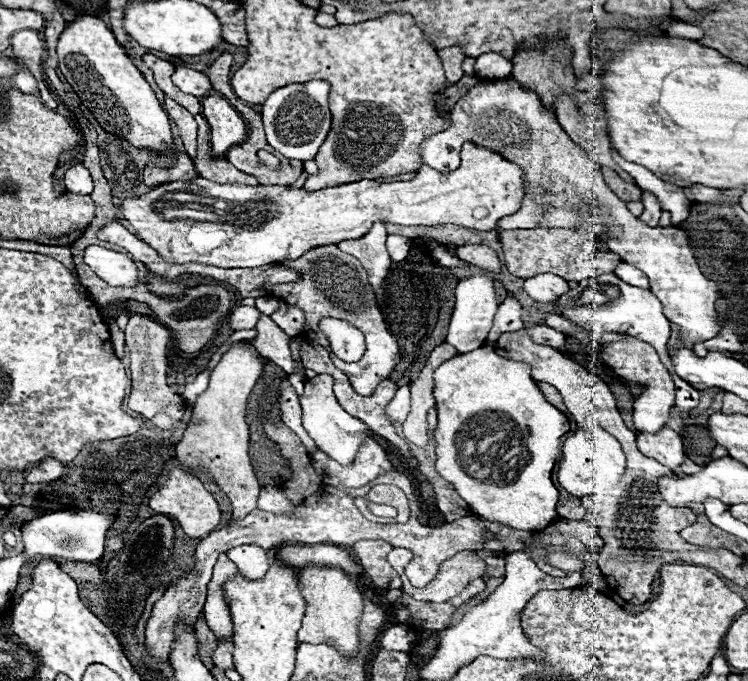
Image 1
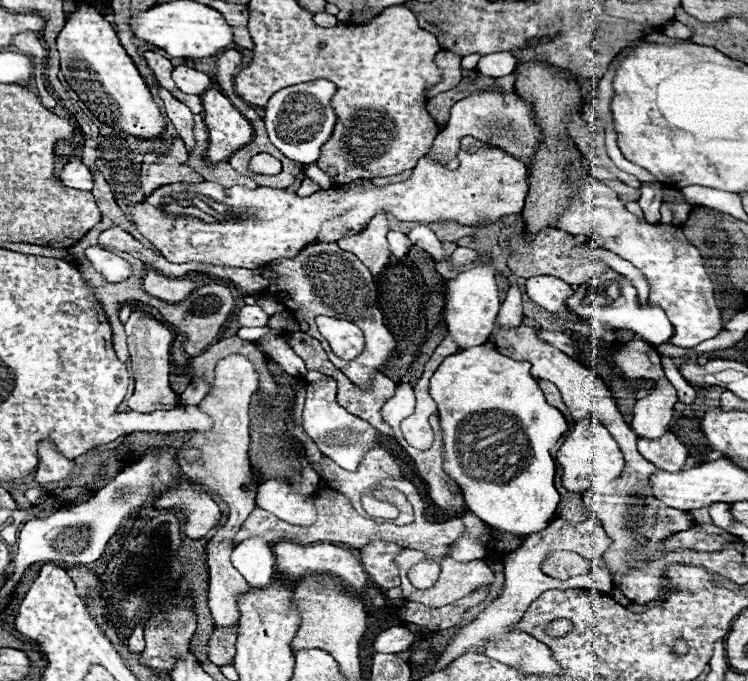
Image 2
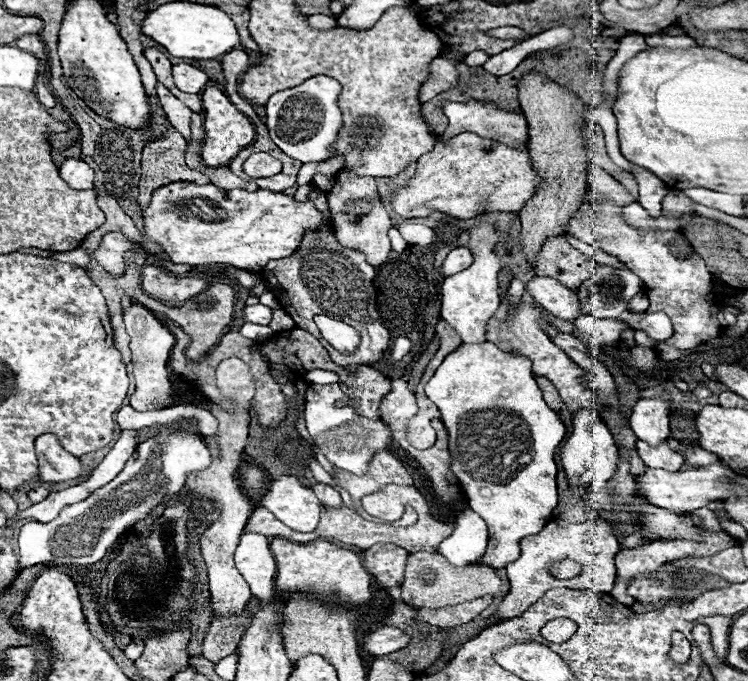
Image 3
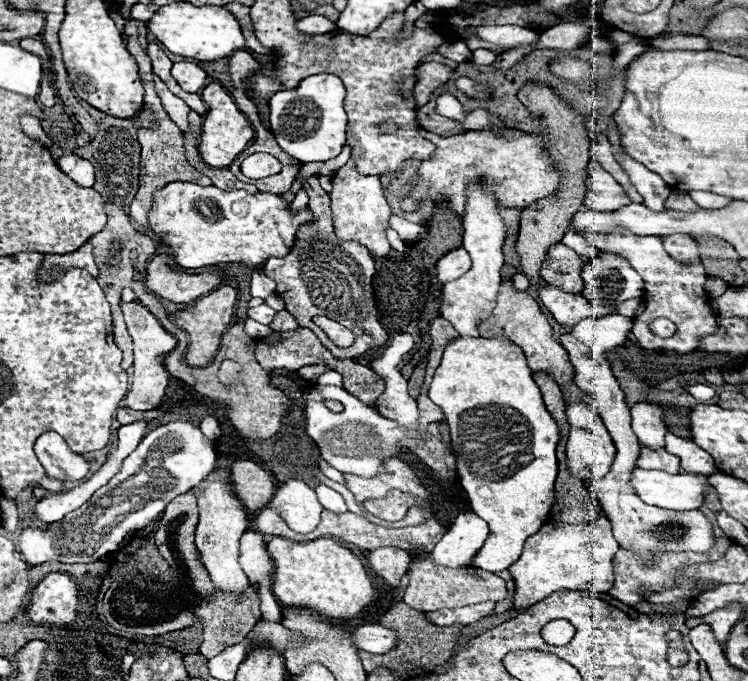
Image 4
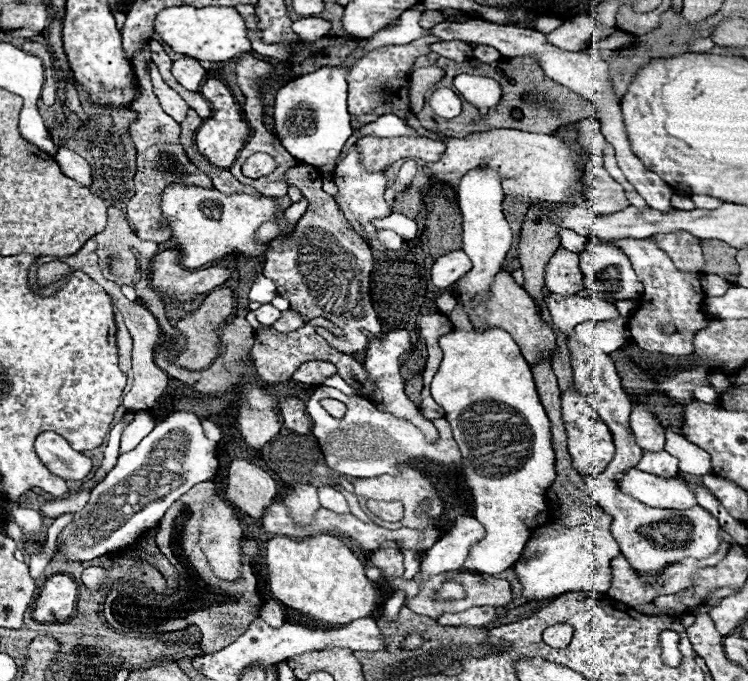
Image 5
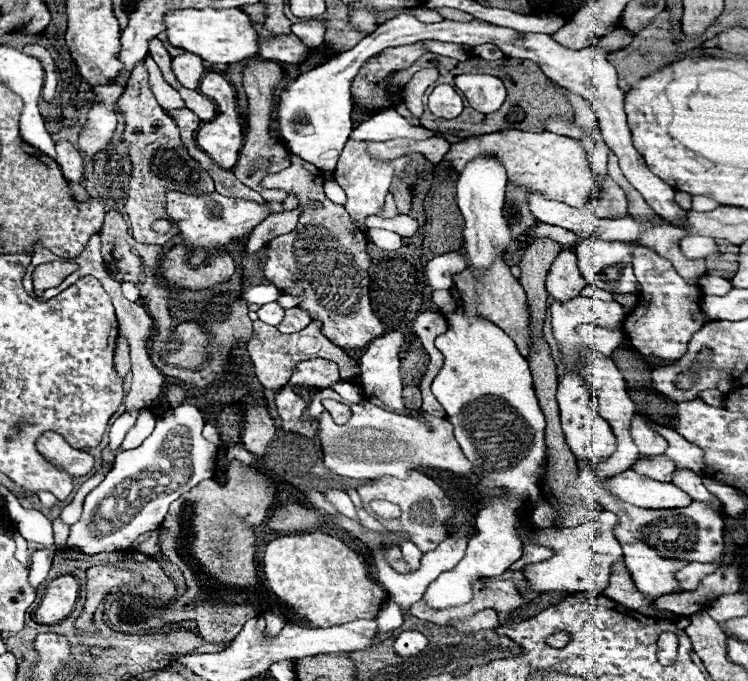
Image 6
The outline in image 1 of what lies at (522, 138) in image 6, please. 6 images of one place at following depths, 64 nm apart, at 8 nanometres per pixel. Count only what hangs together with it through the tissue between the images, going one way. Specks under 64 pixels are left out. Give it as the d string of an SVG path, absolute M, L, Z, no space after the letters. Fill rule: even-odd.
M466 142L462 146L462 152L460 152L460 158L462 158L462 164L458 170L450 172L448 176L432 170L432 168L426 168L422 166L416 176L408 182L390 182L390 184L380 184L376 180L360 180L360 182L348 182L348 184L340 184L340 186L328 186L328 188L322 188L322 190L316 190L316 192L306 192L304 188L292 188L292 186L246 186L246 184L218 184L218 182L212 182L212 180L206 180L206 178L190 178L190 180L176 180L176 182L166 182L166 184L160 184L152 190L148 190L146 194L142 196L136 196L136 198L128 198L122 202L120 206L120 214L124 220L130 222L130 226L136 230L138 238L142 242L146 242L148 246L152 246L164 260L170 260L170 262L198 262L198 264L208 264L208 266L218 266L218 268L254 268L254 266L264 266L264 264L274 264L274 262L284 262L284 260L296 260L298 256L302 256L304 252L312 250L312 248L318 248L318 246L328 246L328 244L338 244L342 240L358 240L362 238L364 234L370 232L372 224L374 222L388 222L388 224L398 224L398 226L436 226L436 224L458 224L458 226L466 226L466 228L476 228L476 230L496 230L496 220L510 214L510 212L516 212L520 202L522 202L522 170L516 166L516 164L510 164L508 160L502 160L502 156L486 150L486 148L478 148L476 144L470 144ZM178 190L188 190L192 194L202 194L202 196L208 196L208 198L218 198L222 196L222 200L226 202L234 202L238 204L242 210L240 210L240 216L244 216L244 224L228 224L228 222L198 222L198 220L164 220L160 212L154 210L154 202L162 198L164 192L178 192Z

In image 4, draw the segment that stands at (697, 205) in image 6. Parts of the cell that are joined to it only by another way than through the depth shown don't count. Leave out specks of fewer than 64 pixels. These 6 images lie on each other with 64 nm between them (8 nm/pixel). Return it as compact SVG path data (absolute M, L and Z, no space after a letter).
M692 190L690 198L708 210L718 210L718 208L726 208L728 204L732 204L732 198L720 196L720 194L712 194L712 192L704 192L704 190Z

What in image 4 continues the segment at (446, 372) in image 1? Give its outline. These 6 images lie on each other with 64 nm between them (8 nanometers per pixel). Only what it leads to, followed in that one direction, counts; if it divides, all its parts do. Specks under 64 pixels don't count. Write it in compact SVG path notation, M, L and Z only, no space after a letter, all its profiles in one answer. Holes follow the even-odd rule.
M458 338L448 344L442 364L438 366L428 396L444 412L444 420L450 426L452 450L456 456L456 472L460 484L464 486L470 506L474 512L488 522L490 534L484 546L478 550L470 566L502 572L522 552L522 544L528 536L538 532L548 520L550 508L554 504L554 480L558 474L556 464L556 446L560 440L558 424L542 402L540 388L532 380L532 370L528 368L526 356L518 346L506 338ZM530 454L530 462L518 462L518 456ZM508 456L508 466L502 466L500 460Z

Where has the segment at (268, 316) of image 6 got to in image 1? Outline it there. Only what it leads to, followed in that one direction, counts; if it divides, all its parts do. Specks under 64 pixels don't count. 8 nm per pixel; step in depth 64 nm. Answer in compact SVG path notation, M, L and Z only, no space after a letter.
M238 306L232 310L230 318L228 318L228 326L236 332L236 330L248 330L254 328L256 322L260 318L260 312L254 306Z

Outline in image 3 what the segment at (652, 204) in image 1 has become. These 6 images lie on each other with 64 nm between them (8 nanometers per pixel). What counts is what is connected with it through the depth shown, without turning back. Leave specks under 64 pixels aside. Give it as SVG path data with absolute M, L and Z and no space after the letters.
M636 166L634 176L636 176L638 188L640 188L638 202L648 212L648 216L658 218L660 216L660 204L662 204L664 196L668 194L668 186L662 184L662 180L658 180L658 176L654 176L652 172L646 172L640 166Z

